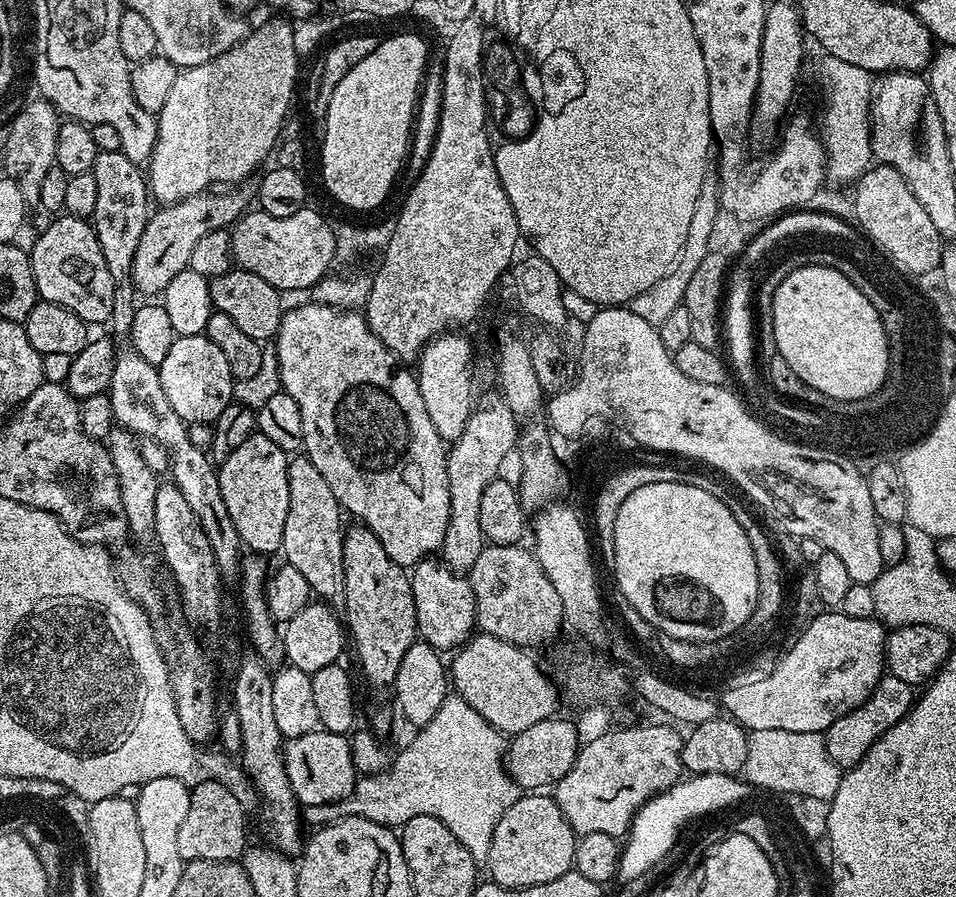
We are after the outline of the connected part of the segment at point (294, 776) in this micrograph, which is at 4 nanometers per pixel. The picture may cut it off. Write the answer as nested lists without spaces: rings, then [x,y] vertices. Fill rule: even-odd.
[[[317,730],[310,734],[302,734],[298,738],[288,740],[284,745],[284,765],[286,774],[290,778],[290,790],[294,790],[297,804],[304,808],[333,804],[339,800],[350,798],[356,788],[358,771],[351,754],[350,739],[343,732],[325,732]]]

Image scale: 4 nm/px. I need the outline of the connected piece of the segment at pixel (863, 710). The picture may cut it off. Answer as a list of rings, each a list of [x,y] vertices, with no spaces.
[[[881,675],[880,681],[876,683],[876,689],[868,695],[866,702],[862,702],[842,718],[838,718],[838,722],[834,722],[829,726],[827,732],[823,733],[826,754],[830,754],[832,761],[841,770],[847,770],[860,764],[864,755],[874,746],[874,742],[878,738],[882,738],[882,734],[886,734],[886,730],[890,730],[907,716],[913,703],[914,688],[912,686],[892,675]]]

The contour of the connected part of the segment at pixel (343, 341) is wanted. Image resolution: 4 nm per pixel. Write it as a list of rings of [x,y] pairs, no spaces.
[[[307,302],[301,308],[289,307],[285,311],[284,315],[280,317],[280,329],[276,331],[274,337],[274,345],[276,344],[276,353],[274,353],[274,359],[276,364],[280,367],[280,387],[283,391],[290,394],[290,398],[294,398],[294,402],[298,402],[298,410],[302,410],[302,434],[304,435],[304,447],[303,451],[310,458],[310,462],[314,462],[314,467],[322,474],[322,478],[326,478],[326,482],[330,485],[330,490],[334,493],[334,498],[338,498],[341,509],[345,513],[348,512],[352,516],[357,516],[357,521],[362,522],[363,527],[369,528],[372,533],[378,538],[378,542],[382,542],[382,550],[386,550],[386,554],[390,554],[390,558],[399,568],[405,570],[411,570],[416,567],[416,563],[425,558],[431,557],[433,554],[439,553],[444,547],[444,539],[446,538],[446,526],[450,522],[450,478],[448,477],[448,454],[446,451],[446,442],[438,434],[438,430],[434,430],[434,422],[430,422],[430,414],[426,410],[425,404],[422,402],[422,394],[420,393],[420,387],[416,381],[413,369],[405,366],[402,361],[384,343],[381,342],[375,334],[370,330],[368,321],[364,319],[363,315],[356,310],[341,310],[328,302]]]

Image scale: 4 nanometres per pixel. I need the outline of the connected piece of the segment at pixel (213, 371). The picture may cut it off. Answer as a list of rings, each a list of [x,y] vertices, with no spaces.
[[[207,335],[198,336],[176,336],[173,345],[166,353],[166,358],[158,366],[161,376],[161,386],[166,392],[166,400],[174,406],[175,413],[186,425],[190,424],[212,424],[226,410],[228,404],[233,403],[232,385],[234,383],[230,374],[230,365],[214,342],[210,342]]]

